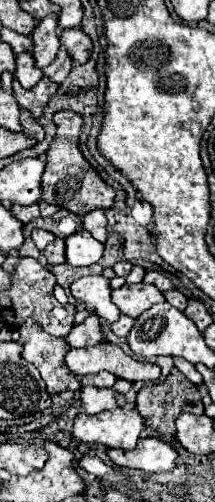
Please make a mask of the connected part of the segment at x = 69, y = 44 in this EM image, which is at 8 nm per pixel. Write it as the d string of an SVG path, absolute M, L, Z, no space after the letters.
M79 28L63 30L59 40L61 40L61 46L67 50L67 54L73 58L75 64L85 64L85 60L91 54L93 44L91 44L91 40Z

